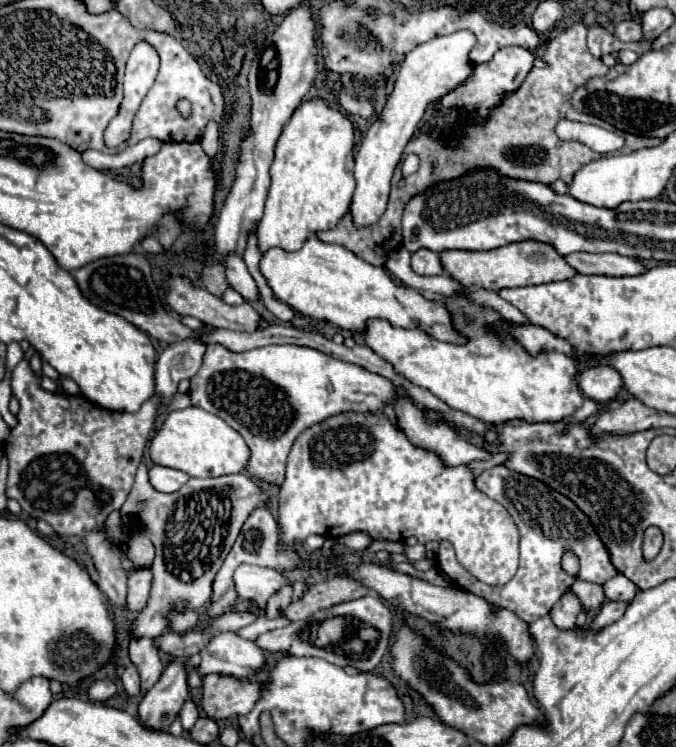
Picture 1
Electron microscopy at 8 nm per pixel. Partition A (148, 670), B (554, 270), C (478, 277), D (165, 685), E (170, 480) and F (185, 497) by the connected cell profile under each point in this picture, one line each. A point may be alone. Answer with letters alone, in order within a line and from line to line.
A
B C
D
E
F

